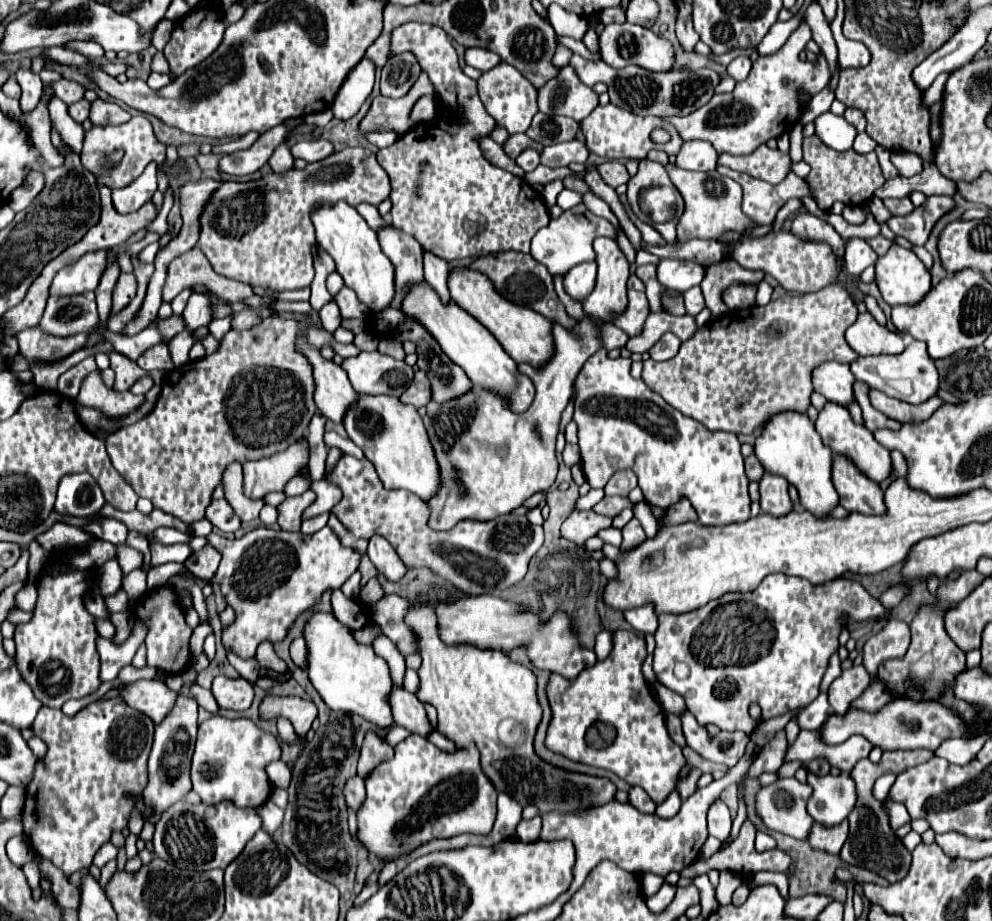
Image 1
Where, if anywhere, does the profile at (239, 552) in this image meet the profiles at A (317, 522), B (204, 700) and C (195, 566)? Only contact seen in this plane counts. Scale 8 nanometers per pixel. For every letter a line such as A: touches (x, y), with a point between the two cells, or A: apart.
A: touches (312, 533)
B: apart
C: touches (217, 567)

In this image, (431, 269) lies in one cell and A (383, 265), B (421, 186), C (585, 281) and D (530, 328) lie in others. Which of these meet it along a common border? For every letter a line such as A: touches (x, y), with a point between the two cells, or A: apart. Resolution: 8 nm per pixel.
A: apart
B: touches (436, 254)
C: apart
D: touches (447, 284)

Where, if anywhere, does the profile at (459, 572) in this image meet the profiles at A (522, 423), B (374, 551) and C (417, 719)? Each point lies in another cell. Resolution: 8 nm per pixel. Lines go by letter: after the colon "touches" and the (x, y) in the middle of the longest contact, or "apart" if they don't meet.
A: touches (459, 521)
B: touches (392, 547)
C: apart

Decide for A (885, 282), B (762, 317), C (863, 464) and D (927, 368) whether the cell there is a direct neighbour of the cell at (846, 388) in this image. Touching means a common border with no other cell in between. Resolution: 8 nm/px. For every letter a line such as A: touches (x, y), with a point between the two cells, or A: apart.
A: apart
B: touches (820, 364)
C: touches (838, 404)
D: touches (852, 372)

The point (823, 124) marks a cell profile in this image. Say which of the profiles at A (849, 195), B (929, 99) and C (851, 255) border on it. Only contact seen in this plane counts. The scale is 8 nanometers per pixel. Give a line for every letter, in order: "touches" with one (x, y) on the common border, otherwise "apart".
A: touches (828, 145)
B: apart
C: apart

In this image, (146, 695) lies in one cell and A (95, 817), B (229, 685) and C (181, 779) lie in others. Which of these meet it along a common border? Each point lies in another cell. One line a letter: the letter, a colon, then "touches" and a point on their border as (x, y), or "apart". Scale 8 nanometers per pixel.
A: touches (137, 709)
B: apart
C: touches (168, 711)

